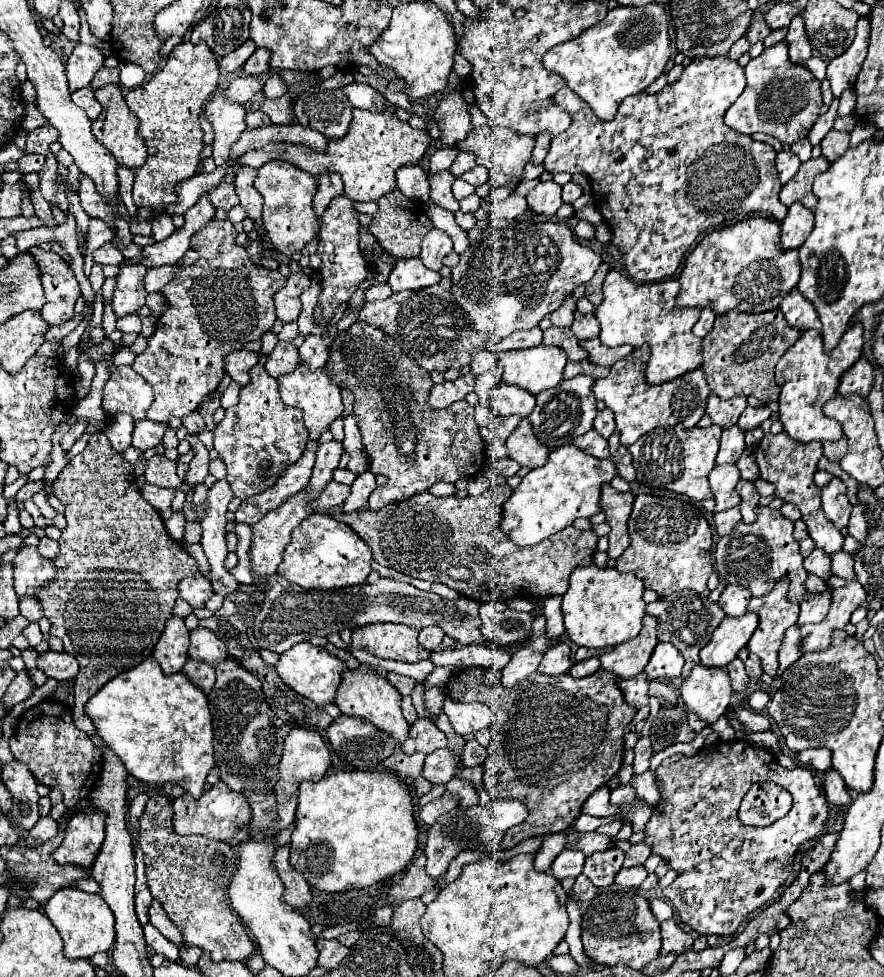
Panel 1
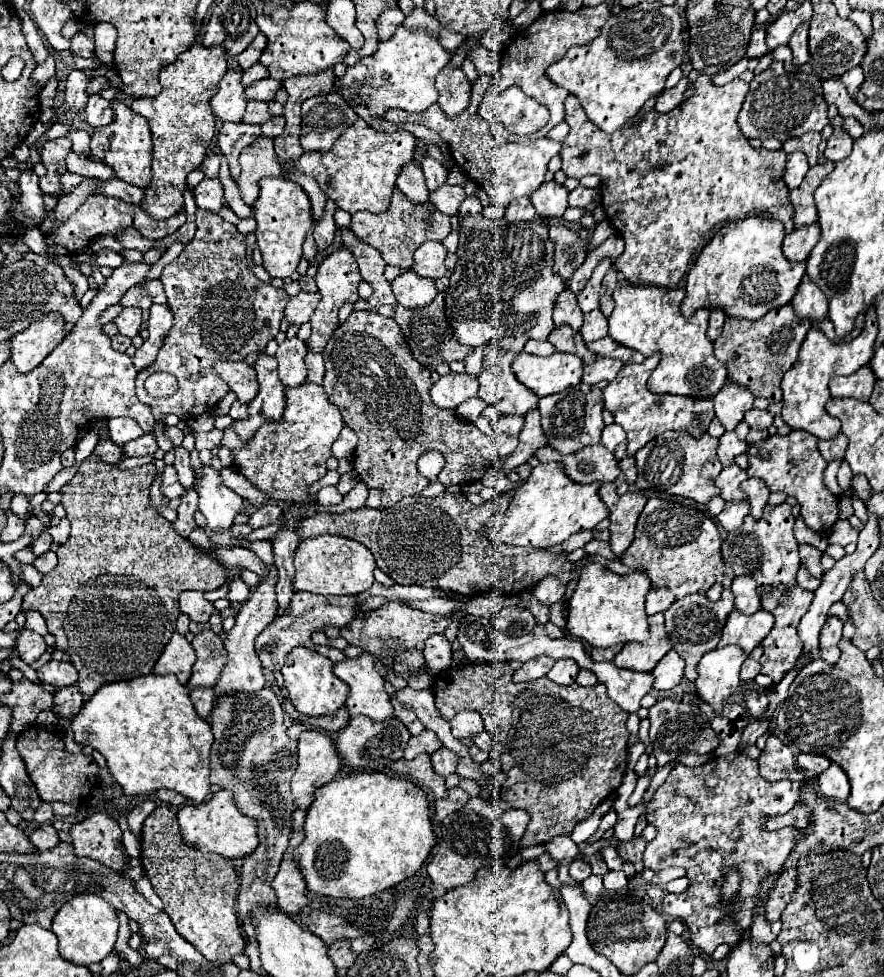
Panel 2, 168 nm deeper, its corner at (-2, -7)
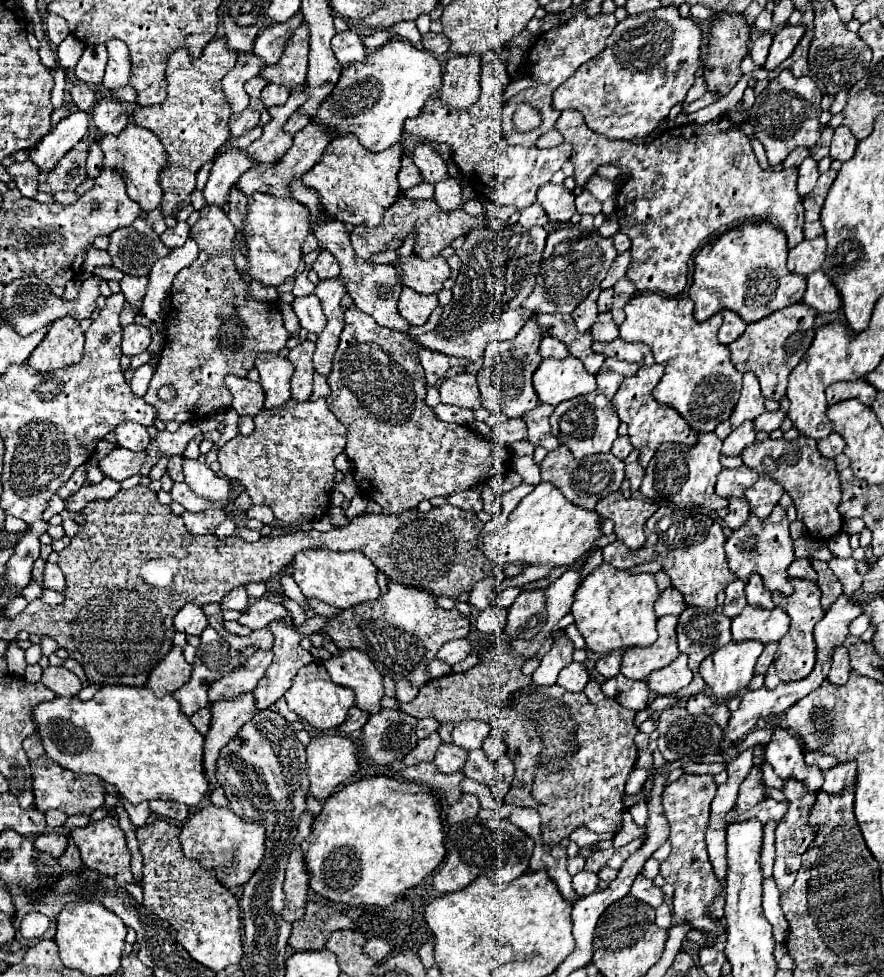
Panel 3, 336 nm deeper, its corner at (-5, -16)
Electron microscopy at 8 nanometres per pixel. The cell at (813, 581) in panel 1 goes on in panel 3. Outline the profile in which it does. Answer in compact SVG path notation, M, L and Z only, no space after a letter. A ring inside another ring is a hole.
M796 558L796 560L790 564L788 574L790 574L792 578L816 582L816 572L814 572L814 568L810 566L810 560L808 560L808 558Z

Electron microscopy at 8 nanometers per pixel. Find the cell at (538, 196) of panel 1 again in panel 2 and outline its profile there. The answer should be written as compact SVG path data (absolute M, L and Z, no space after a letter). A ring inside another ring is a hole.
M549 181L531 193L531 203L541 217L563 217L567 209L567 195L569 191L565 185Z

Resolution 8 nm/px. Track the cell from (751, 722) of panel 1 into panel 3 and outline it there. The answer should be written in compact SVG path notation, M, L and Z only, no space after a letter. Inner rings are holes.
M696 694L696 696L688 698L686 708L688 708L688 712L690 712L690 710L694 710L696 706L704 708L704 712L710 714L712 720L714 720L722 730L726 728L728 720L730 720L730 710L728 710L728 706L726 706L724 702L718 702L718 700L714 700L714 696L708 696L708 694Z

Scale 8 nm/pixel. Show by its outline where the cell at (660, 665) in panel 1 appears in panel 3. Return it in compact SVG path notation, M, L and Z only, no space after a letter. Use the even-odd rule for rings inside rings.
M680 654L672 664L652 672L648 678L650 688L660 696L674 696L692 682L692 670L688 668L688 656Z

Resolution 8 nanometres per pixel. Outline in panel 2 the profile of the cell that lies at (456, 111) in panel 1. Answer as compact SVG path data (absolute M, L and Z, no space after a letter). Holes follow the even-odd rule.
M451 63L445 65L445 71L441 71L437 75L435 87L439 91L439 105L441 109L455 117L461 111L465 111L465 107L469 105L469 97L471 97L471 83L467 79L467 75L463 73L461 67L455 67Z

